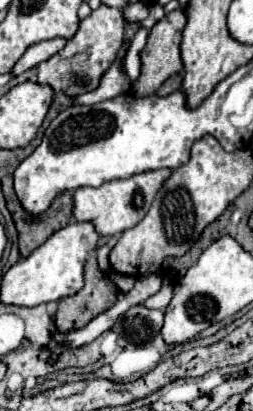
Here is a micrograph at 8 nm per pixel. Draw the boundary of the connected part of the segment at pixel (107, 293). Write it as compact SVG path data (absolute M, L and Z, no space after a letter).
M95 254L87 258L85 264L85 286L67 298L59 300L59 308L55 314L55 328L59 332L79 330L89 324L95 316L111 308L117 300L117 288L109 286L107 274L99 270Z

